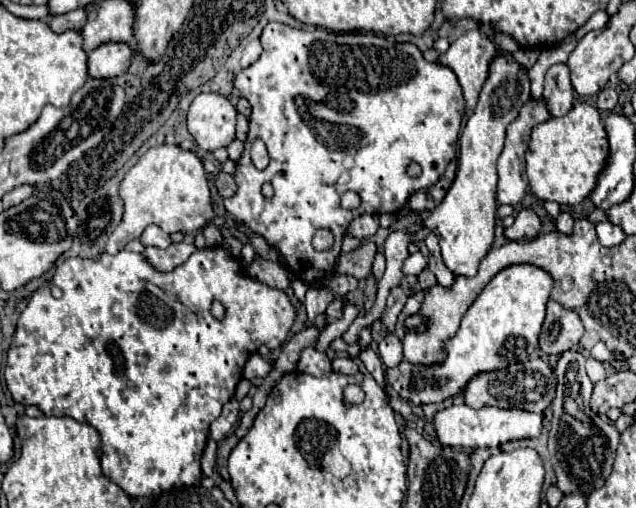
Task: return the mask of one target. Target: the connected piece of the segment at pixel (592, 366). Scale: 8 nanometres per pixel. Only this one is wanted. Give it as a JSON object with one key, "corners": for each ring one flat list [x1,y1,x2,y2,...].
{"corners":[[586,358,586,374,592,382,598,382,598,380,604,380,606,378,606,370,604,370,604,364,594,360,594,358]]}

